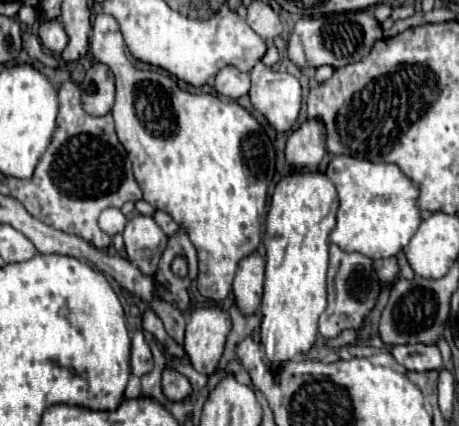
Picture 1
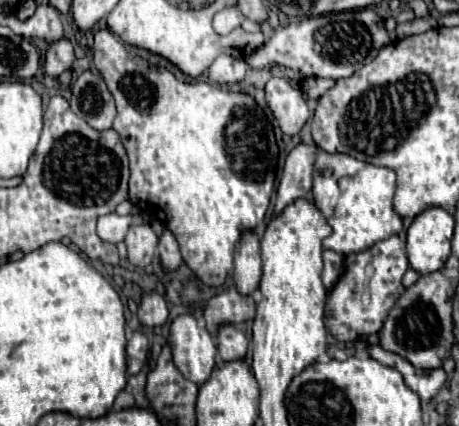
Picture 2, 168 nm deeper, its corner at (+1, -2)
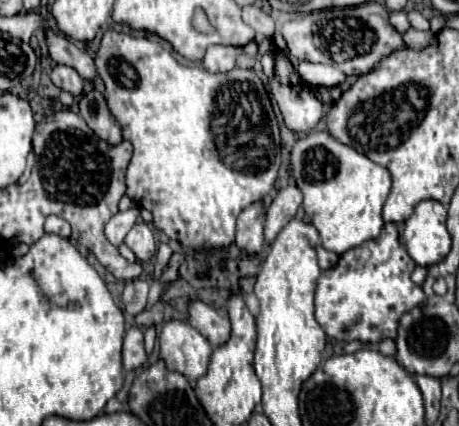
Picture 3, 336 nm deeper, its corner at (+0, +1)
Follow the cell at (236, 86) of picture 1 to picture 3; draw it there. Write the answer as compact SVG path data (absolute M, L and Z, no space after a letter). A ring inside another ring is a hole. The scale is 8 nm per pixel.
M211 45L203 57L203 67L209 73L227 73L237 67L237 49L225 45Z

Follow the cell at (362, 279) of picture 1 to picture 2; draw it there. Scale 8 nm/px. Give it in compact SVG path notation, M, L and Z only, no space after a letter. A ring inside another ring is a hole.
M324 250L322 254L324 258L324 272L322 272L322 282L326 288L332 288L336 284L336 280L340 278L342 270L344 270L344 256L340 256L334 250Z

